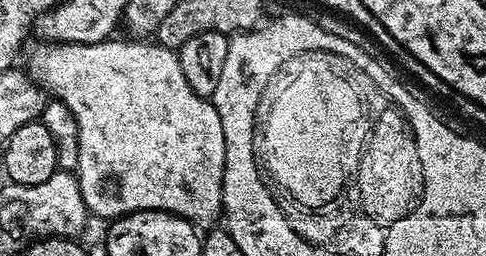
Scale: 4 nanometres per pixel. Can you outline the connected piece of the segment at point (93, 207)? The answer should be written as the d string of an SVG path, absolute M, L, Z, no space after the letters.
M105 40L94 44L66 44L64 42L37 41L36 47L28 54L26 70L39 89L54 92L54 98L64 102L66 108L73 113L77 121L78 134L78 162L75 173L80 179L82 198L90 212L107 220L120 218L124 214L133 214L139 210L166 210L169 214L177 214L180 218L187 218L189 222L199 223L200 202L208 206L211 202L219 203L224 188L224 157L226 144L222 136L222 120L218 116L216 107L211 101L194 92L190 84L186 84L186 76L182 76L182 64L177 51L160 45L155 40Z

